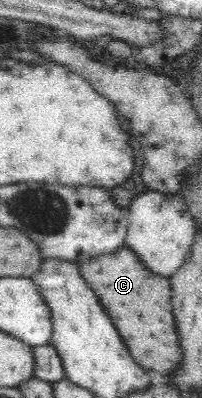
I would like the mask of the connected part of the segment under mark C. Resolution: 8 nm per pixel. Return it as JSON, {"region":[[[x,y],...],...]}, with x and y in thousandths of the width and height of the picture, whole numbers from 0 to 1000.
{"region":[[[629,618],[450,646],[396,663],[411,706],[490,744],[510,774],[530,774],[520,784],[589,829],[658,905],[777,950],[847,940],[886,920],[906,882],[886,877],[886,849],[856,819],[866,809],[847,804],[842,704],[728,683],[678,638]]]}

